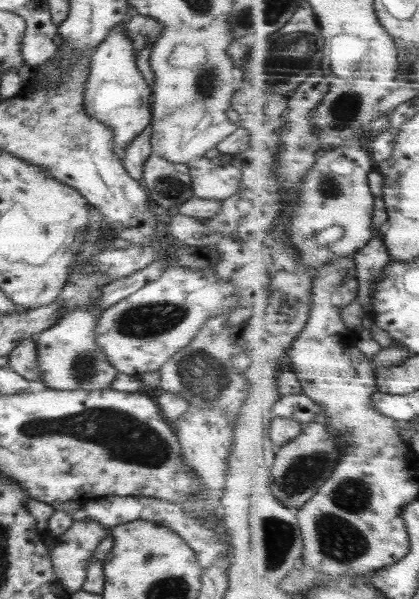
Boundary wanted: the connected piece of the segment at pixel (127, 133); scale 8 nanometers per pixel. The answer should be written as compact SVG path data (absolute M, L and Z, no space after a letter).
M124 23L116 25L90 54L83 106L91 118L108 126L114 136L114 146L127 148L128 144L152 122L150 106L152 90L136 65L132 40L126 35Z

